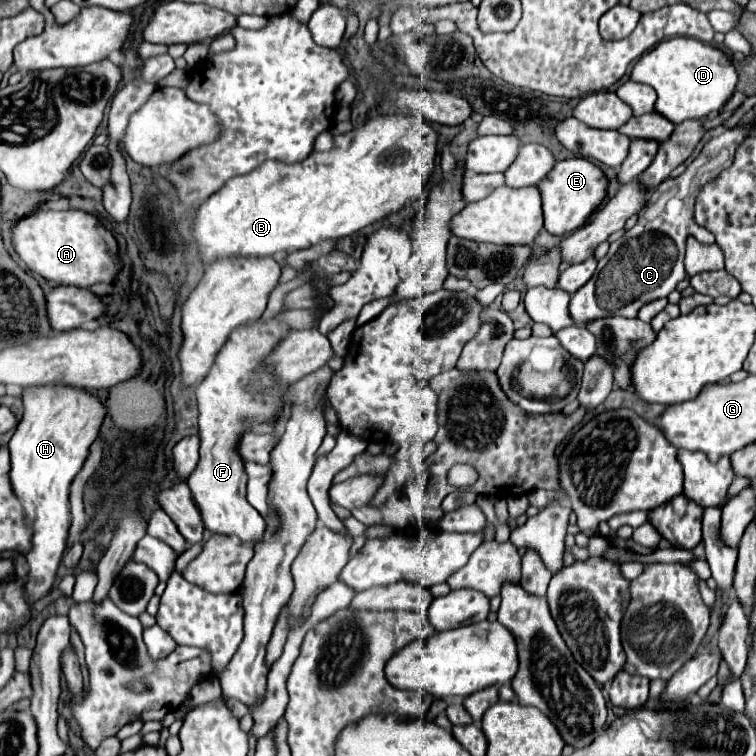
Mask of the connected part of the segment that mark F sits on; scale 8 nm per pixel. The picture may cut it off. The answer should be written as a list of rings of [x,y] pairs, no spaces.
[[[275,318],[267,322],[253,322],[243,328],[237,328],[223,350],[219,352],[215,366],[207,374],[207,378],[197,386],[197,402],[199,402],[199,438],[201,438],[201,460],[187,480],[193,500],[199,508],[205,530],[223,536],[237,536],[243,544],[259,544],[265,534],[265,518],[247,502],[245,484],[247,474],[243,468],[243,460],[237,454],[237,440],[249,426],[243,420],[253,420],[259,424],[267,424],[275,414],[279,414],[285,404],[287,386],[281,390],[273,390],[273,396],[259,394],[251,396],[247,388],[251,384],[259,384],[259,388],[271,386],[273,376],[261,374],[263,358],[273,350],[273,346],[285,336],[285,326]]]

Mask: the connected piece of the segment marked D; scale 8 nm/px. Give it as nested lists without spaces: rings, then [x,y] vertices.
[[[671,38],[663,40],[639,58],[631,72],[631,80],[653,86],[659,96],[655,110],[667,116],[673,124],[681,124],[685,120],[703,120],[709,112],[721,110],[735,92],[737,70],[723,50],[707,42]]]

